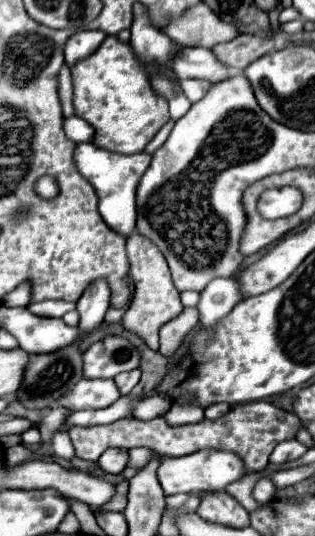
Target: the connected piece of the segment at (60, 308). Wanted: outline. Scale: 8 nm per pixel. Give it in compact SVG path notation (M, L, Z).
M43 300L27 306L33 314L37 316L47 316L47 318L61 318L65 312L75 310L75 304L71 302L55 302L55 300Z

